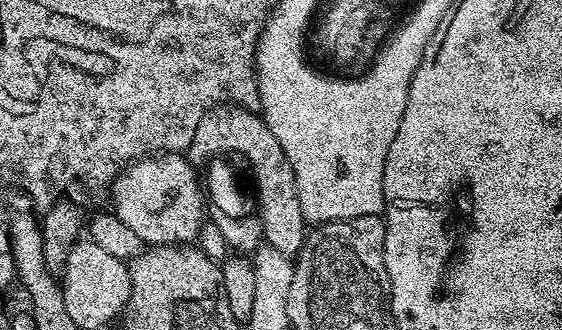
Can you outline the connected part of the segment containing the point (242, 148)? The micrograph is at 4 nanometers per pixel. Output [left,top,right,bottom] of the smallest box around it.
[189,105,305,257]

